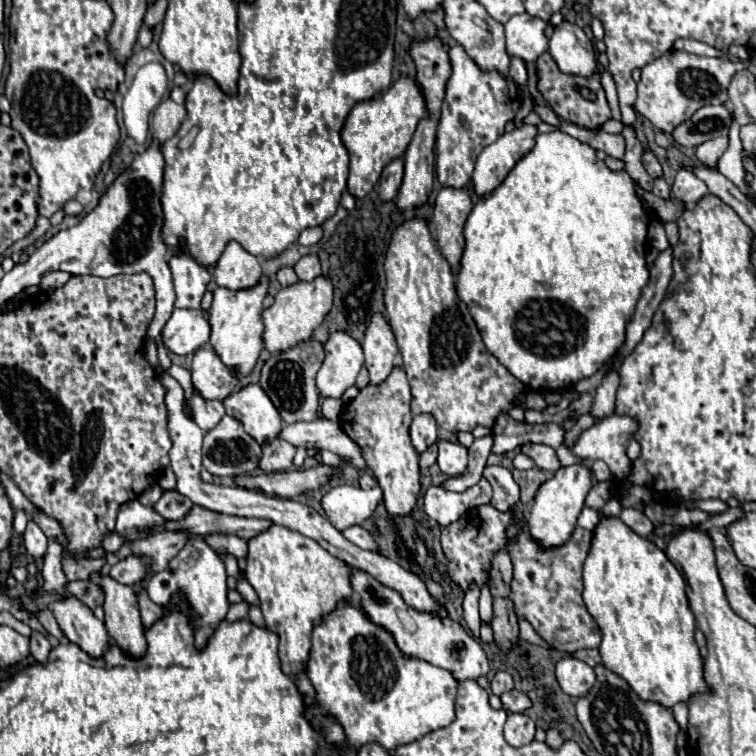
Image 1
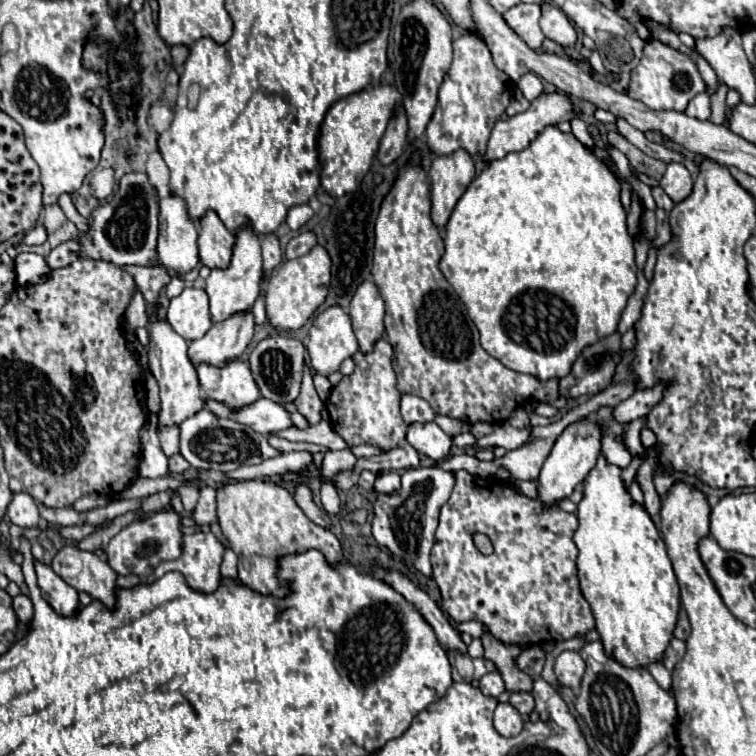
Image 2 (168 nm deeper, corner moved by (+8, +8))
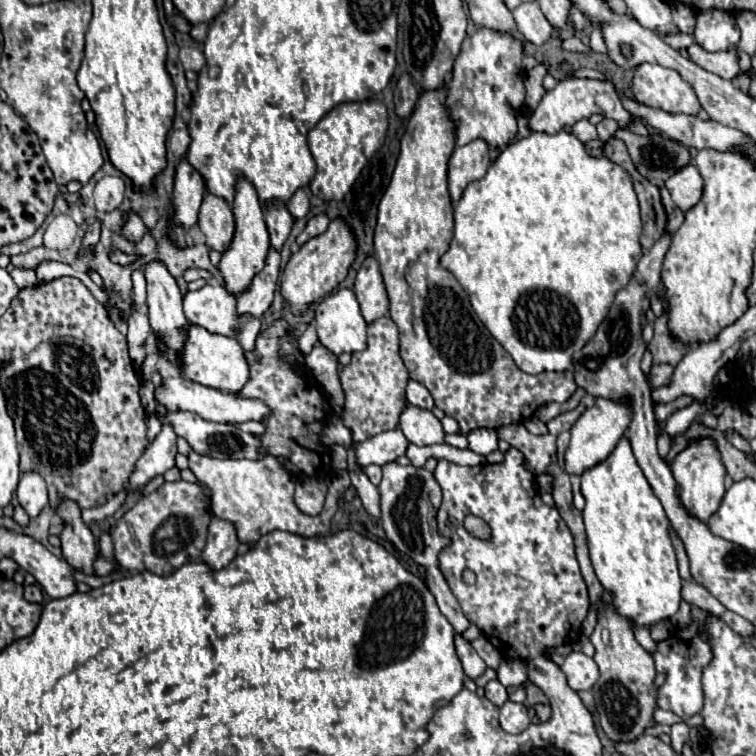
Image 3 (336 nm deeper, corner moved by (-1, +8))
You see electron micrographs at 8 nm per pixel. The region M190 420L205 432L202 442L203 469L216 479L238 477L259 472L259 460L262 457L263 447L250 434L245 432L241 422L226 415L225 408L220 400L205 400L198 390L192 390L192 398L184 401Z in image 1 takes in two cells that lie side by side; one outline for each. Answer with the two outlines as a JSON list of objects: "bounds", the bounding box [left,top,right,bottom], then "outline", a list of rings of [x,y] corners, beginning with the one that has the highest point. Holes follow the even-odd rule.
[{"bounds":[184,390,226,433],"outline":[[[192,390],[192,398],[184,401],[190,420],[199,426],[205,433],[217,427],[222,416],[226,415],[225,408],[220,400],[205,400],[198,390]]]},{"bounds":[202,416,263,480],"outline":[[[222,416],[217,427],[206,431],[202,442],[202,466],[203,469],[216,479],[223,480],[225,477],[238,477],[251,475],[259,472],[259,460],[262,457],[263,447],[258,444],[250,434],[245,432],[241,422],[235,418]]]}]

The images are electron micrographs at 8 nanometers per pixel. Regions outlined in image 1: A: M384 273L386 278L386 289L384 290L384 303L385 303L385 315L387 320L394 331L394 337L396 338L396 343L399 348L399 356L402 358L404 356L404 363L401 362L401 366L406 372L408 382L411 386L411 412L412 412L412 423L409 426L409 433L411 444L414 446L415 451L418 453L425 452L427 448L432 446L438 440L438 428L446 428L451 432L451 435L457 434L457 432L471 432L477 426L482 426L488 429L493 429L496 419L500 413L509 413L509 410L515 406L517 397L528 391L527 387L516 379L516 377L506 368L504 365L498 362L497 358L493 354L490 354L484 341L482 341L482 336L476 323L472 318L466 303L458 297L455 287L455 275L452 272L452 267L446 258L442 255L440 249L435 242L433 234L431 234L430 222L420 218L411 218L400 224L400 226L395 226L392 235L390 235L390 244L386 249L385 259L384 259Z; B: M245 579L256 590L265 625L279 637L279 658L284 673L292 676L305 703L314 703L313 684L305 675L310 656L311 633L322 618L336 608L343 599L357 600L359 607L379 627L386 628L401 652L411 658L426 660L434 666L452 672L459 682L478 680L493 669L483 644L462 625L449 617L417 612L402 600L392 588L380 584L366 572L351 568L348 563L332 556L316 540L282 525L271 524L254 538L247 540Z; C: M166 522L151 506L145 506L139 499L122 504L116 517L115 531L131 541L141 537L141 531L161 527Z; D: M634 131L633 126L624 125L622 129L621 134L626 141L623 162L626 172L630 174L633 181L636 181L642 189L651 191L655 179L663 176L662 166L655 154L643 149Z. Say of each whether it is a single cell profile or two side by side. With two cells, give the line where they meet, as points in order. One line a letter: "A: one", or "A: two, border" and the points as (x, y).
A: two, border (413, 415), (422, 412), (429, 413), (438, 427)
B: two, border (352, 568), (349, 582), (356, 595)
C: one
D: two, border (644, 150), (641, 155), (642, 166), (649, 175), (655, 178)

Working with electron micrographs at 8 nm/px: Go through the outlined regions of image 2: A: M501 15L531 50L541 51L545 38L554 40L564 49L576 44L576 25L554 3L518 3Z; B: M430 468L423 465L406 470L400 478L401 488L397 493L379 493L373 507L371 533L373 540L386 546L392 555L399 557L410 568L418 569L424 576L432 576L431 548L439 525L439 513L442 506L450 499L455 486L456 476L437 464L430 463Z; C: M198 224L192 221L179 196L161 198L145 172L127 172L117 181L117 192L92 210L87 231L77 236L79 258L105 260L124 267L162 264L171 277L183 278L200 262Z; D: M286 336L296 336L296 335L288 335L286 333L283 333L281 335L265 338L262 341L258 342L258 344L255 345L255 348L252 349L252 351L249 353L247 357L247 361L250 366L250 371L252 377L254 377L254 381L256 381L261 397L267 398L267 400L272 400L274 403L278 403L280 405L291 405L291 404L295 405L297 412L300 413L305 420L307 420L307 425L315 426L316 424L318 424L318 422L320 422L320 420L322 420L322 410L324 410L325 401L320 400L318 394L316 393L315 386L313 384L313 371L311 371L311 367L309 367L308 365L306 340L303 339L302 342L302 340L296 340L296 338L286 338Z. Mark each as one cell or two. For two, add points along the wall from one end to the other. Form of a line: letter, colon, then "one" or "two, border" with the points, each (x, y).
A: two, border (541, 4), (538, 23), (545, 37)
B: one
C: two, border (161, 198), (159, 202), (156, 242), (156, 258), (158, 263)
D: two, border (307, 364), (303, 367), (300, 391), (296, 399), (291, 403)

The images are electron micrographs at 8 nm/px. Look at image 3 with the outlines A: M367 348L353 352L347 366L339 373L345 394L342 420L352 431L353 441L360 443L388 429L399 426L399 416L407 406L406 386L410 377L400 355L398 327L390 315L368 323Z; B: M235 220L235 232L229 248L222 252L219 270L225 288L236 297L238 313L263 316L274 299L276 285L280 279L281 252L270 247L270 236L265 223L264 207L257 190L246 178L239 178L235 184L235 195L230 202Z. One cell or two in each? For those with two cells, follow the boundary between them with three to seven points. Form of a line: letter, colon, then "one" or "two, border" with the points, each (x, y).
A: one
B: two, border (270, 247), (266, 251), (263, 267), (250, 280), (247, 286), (235, 296)

